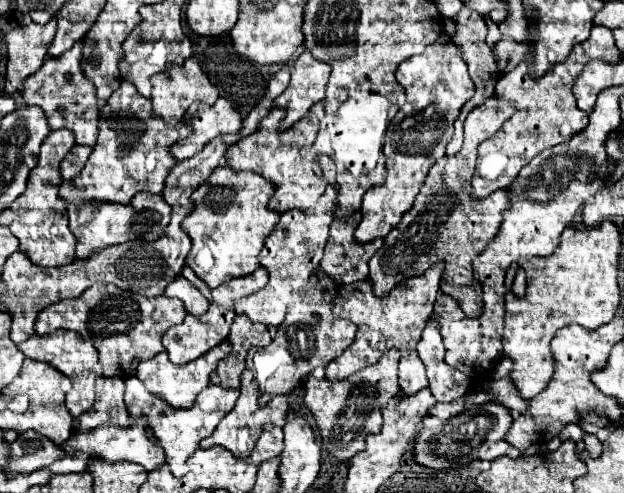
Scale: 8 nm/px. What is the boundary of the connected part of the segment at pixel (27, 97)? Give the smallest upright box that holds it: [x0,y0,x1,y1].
[22,40,98,148]

